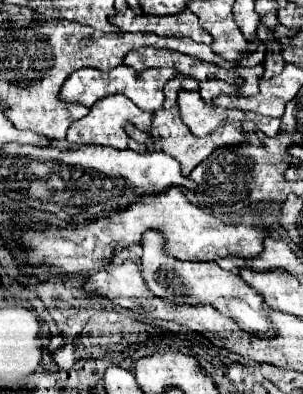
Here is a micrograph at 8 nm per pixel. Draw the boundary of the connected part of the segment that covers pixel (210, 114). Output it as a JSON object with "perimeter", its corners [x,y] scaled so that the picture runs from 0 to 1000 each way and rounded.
{"perimeter":[[[591,231],[584,241],[591,261],[591,297],[597,307],[657,348],[696,338],[743,307],[795,307],[815,297],[809,282],[782,277],[729,277],[683,266],[650,231]]]}

